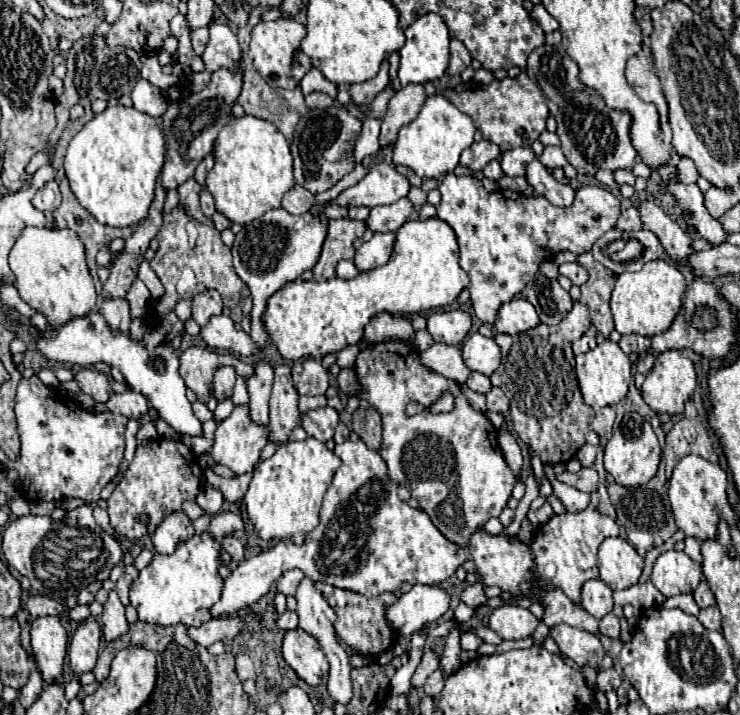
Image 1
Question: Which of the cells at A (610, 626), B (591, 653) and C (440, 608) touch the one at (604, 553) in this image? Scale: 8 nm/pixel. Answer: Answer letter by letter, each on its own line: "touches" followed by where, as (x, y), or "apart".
A: apart
B: apart
C: apart

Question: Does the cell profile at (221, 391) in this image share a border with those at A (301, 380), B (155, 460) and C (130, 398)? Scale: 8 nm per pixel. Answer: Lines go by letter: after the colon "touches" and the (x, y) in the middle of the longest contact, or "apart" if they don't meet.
A: apart
B: apart
C: apart

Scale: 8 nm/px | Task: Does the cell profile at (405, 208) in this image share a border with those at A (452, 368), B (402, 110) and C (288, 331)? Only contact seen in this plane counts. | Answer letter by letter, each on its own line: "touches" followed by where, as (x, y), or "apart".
A: apart
B: apart
C: touches (403, 224)

